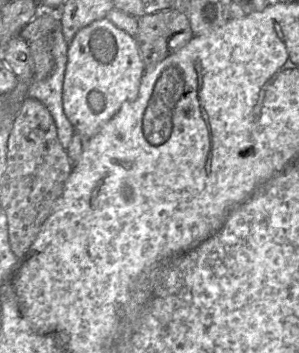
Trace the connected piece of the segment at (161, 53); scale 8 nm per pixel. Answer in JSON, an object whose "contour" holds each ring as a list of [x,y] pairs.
{"contour":[[[162,10],[139,17],[135,40],[145,71],[152,70],[166,57],[184,47],[193,37],[188,18],[178,10]]]}

